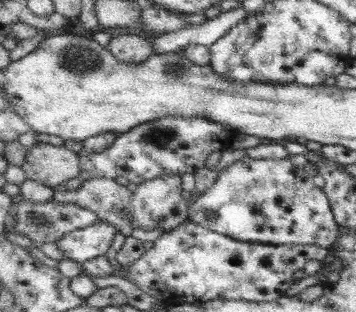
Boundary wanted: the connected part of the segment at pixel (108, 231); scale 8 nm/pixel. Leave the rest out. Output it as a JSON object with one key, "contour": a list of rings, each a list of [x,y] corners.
{"contour":[[[104,222],[66,234],[60,243],[61,251],[78,263],[88,263],[91,259],[110,254],[110,247],[120,232],[114,225]]]}

